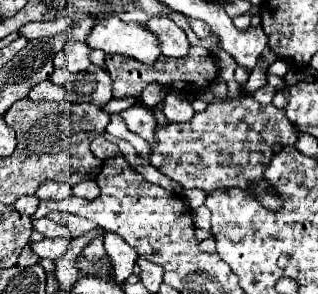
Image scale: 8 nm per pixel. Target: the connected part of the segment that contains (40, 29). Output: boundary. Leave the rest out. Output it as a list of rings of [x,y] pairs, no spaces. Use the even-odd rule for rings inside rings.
[[[58,18],[52,22],[30,22],[30,24],[24,24],[18,34],[24,36],[26,40],[48,38],[48,36],[54,36],[58,32],[64,32],[66,28],[70,28],[70,24],[72,24],[70,18]]]

